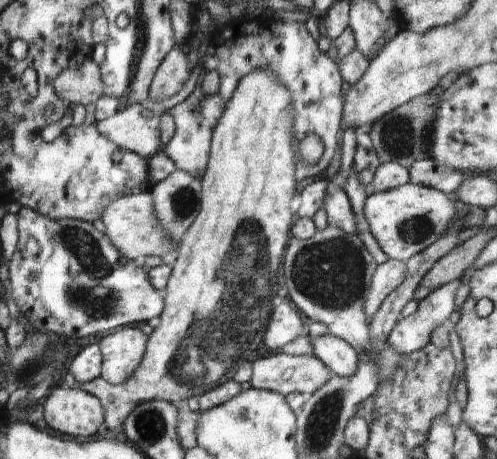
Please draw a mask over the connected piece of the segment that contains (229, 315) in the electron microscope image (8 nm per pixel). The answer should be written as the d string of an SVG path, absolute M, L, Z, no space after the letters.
M255 69L249 75L244 75L237 84L235 91L232 93L231 99L226 103L225 111L221 114L219 121L216 123L213 131L213 137L210 143L210 153L205 169L205 173L201 178L201 203L199 213L195 221L191 223L191 227L185 231L183 239L177 245L178 257L172 268L171 275L167 281L165 289L165 297L163 301L163 311L159 315L160 323L148 331L149 339L145 345L145 355L143 361L139 363L133 371L133 375L127 381L113 385L107 383L104 379L97 378L89 383L84 383L78 388L94 395L101 405L103 405L103 423L110 431L115 431L118 427L123 426L127 416L139 405L146 401L161 400L168 401L172 404L179 405L181 402L189 399L189 397L200 396L205 391L211 391L212 387L219 387L223 382L233 380L236 371L239 371L241 364L260 359L263 356L262 350L259 349L267 325L272 319L272 311L274 303L279 295L279 271L281 271L281 263L287 251L287 243L291 236L291 227L293 227L293 215L289 208L291 199L296 194L295 191L295 156L291 151L293 145L293 111L291 111L291 93L287 91L287 87L283 83L279 83L279 79L273 77L273 71L267 69Z

